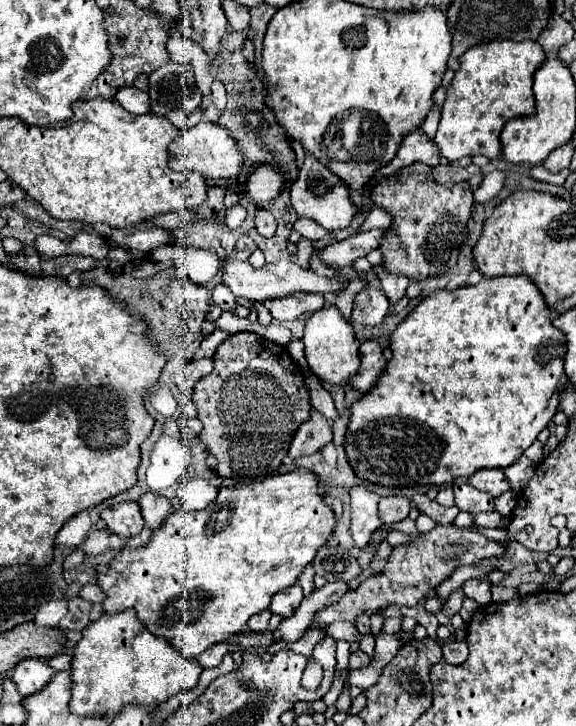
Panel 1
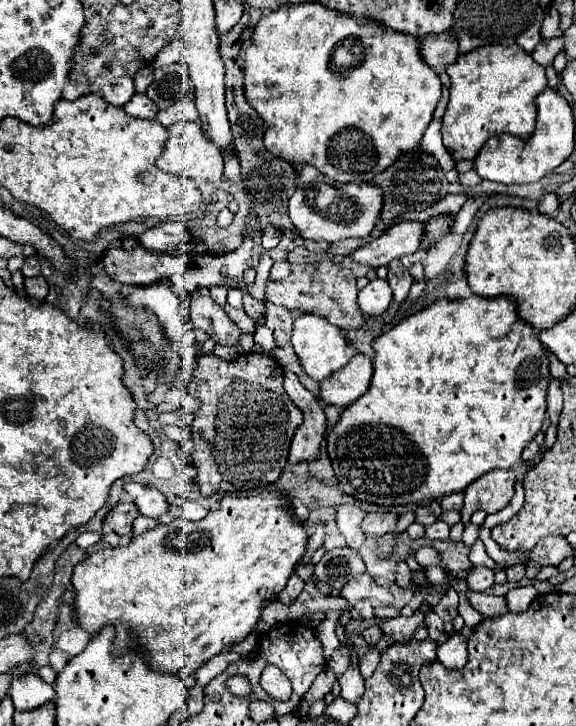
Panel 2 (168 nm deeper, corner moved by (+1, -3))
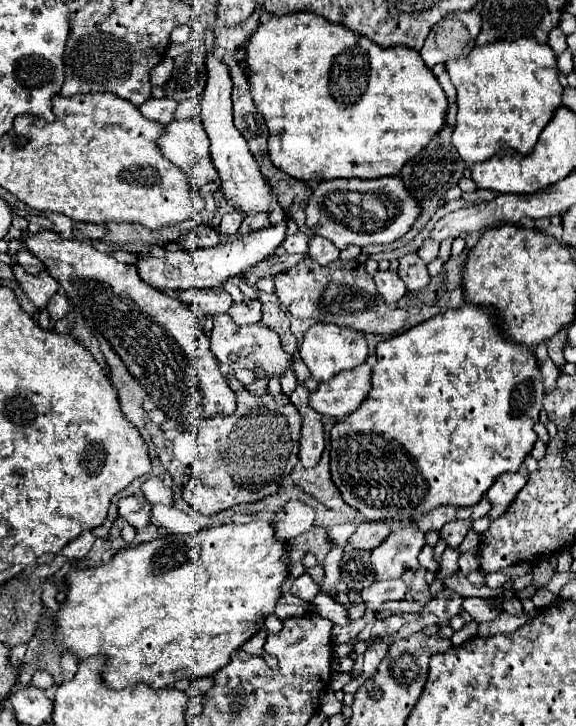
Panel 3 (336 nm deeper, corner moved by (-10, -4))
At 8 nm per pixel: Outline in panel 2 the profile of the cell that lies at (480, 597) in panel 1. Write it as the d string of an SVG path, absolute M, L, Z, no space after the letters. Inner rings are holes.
M475 566L467 576L467 586L473 592L483 592L493 586L493 572L485 566Z

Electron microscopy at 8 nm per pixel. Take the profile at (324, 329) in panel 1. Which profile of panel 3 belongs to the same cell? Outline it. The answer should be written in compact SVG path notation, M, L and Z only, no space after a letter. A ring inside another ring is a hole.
M316 323L304 335L304 341L300 345L300 357L302 357L304 365L310 369L310 375L318 383L322 383L322 381L332 379L336 373L340 373L344 369L354 369L360 363L364 363L368 357L368 345L360 331L354 331L348 327L338 327L332 323Z

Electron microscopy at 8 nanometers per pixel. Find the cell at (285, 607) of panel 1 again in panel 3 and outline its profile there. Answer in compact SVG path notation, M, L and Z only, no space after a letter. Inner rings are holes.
M304 573L304 575L300 575L298 579L294 579L294 583L292 583L292 587L290 587L290 593L292 595L296 595L296 597L300 597L302 601L312 601L318 593L320 593L320 589L318 589L318 585L312 581L312 577L308 575L308 573Z

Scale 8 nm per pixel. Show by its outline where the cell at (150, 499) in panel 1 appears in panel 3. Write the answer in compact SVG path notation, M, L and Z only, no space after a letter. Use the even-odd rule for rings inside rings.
M168 473L150 477L148 481L142 483L142 493L150 505L162 503L162 505L172 505L174 503L174 491L172 491L172 477Z

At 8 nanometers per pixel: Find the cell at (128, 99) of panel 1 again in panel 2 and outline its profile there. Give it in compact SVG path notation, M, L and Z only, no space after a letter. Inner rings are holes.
M135 94L123 108L135 118L155 118L159 112L157 104L151 98L147 98L147 94Z

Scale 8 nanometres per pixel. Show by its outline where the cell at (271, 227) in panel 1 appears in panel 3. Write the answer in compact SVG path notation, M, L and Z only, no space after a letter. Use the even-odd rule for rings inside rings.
M294 233L294 235L288 235L282 243L282 247L288 251L288 253L308 253L308 237L304 233Z

